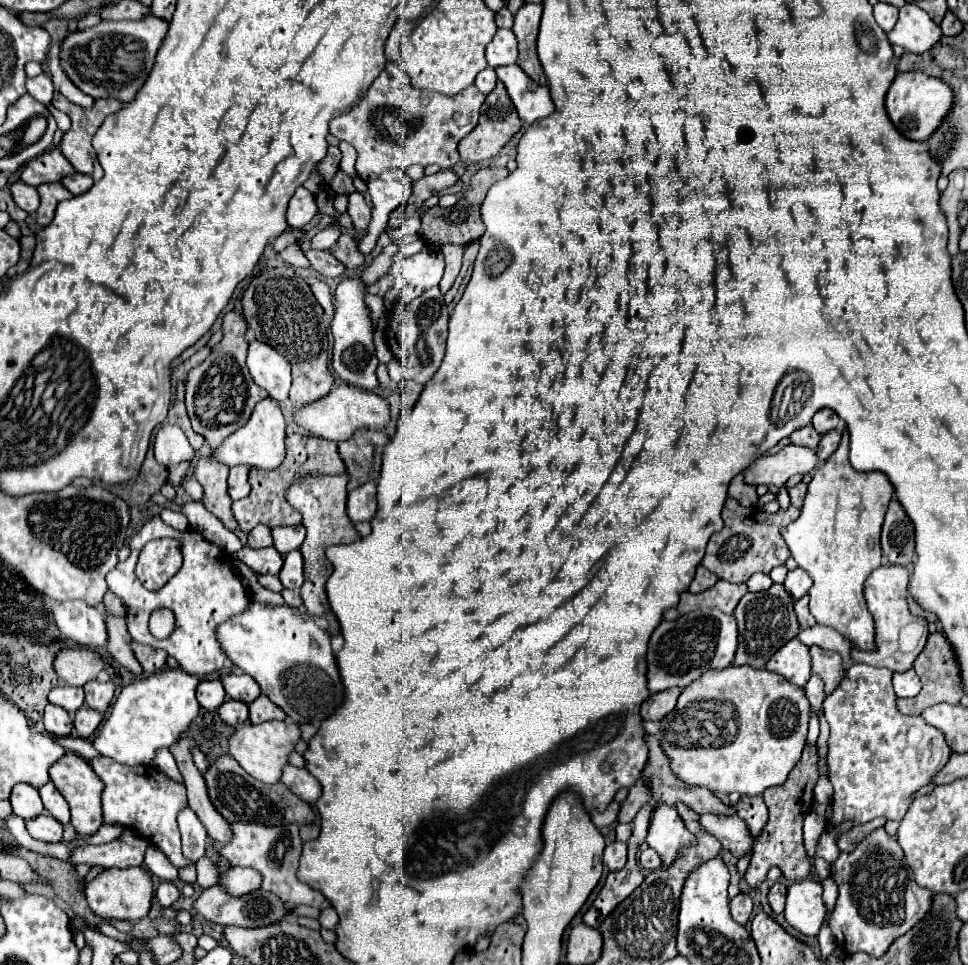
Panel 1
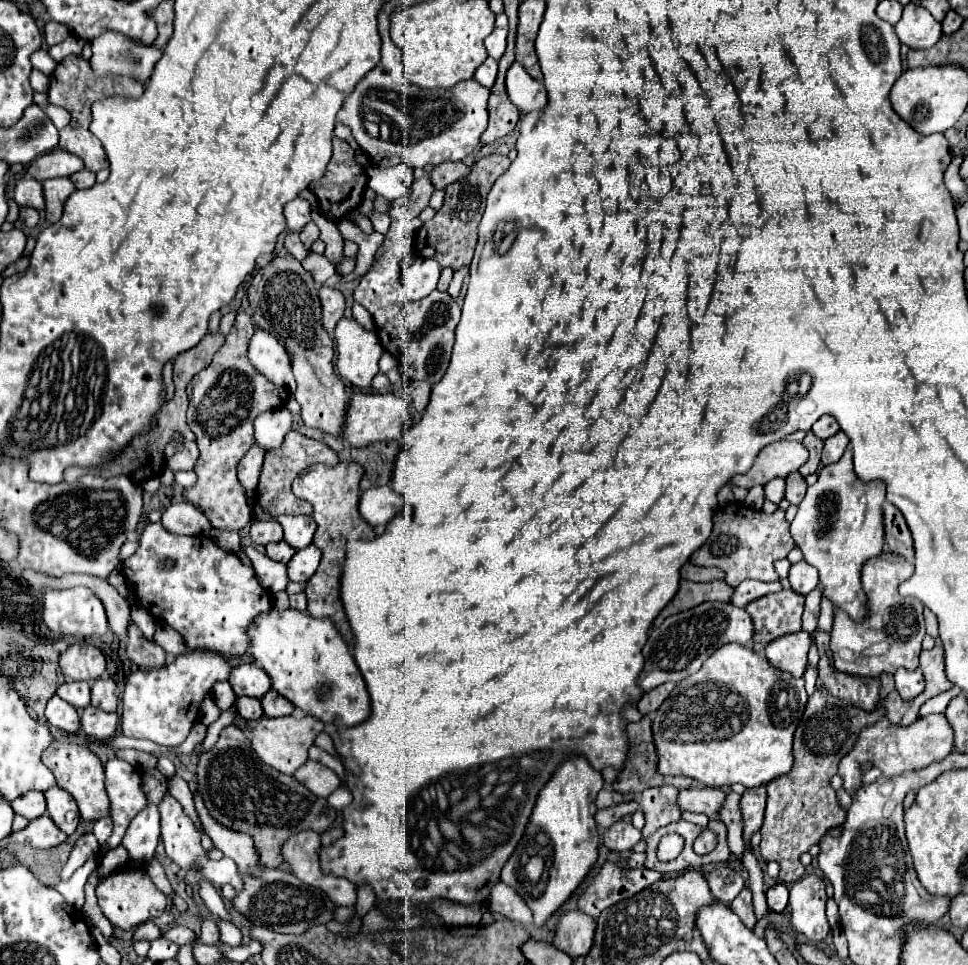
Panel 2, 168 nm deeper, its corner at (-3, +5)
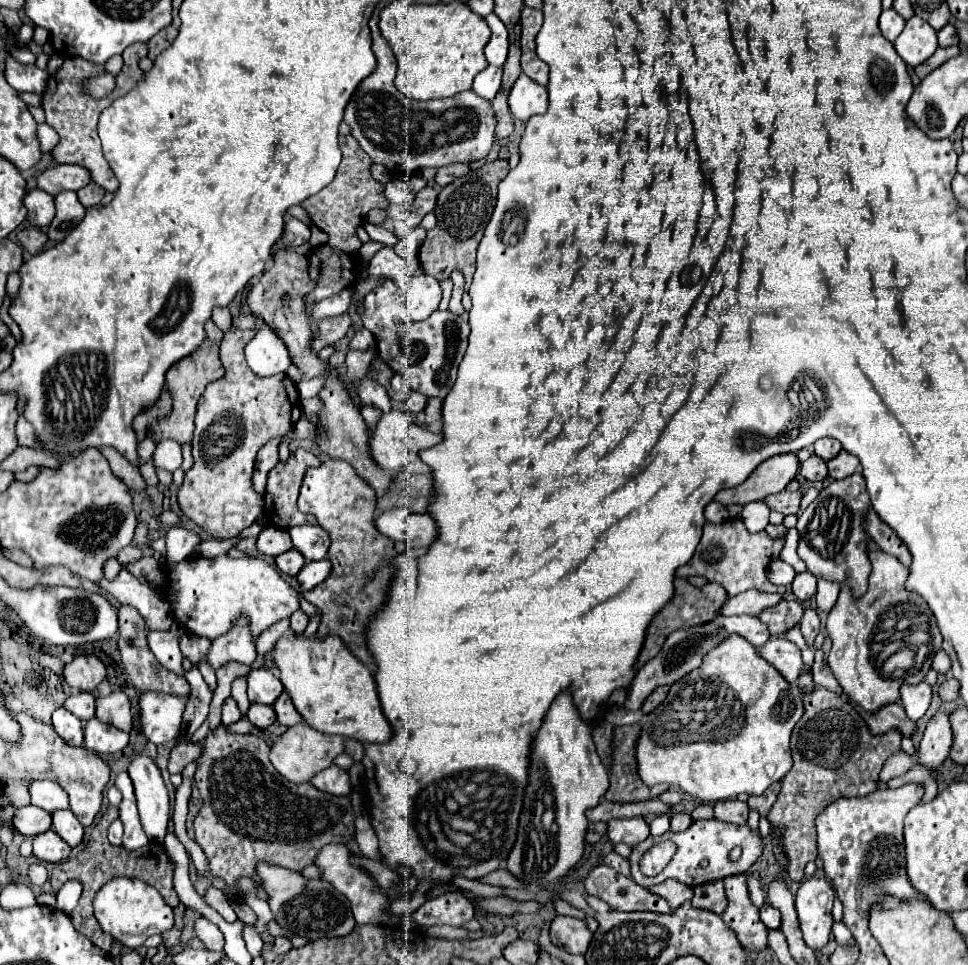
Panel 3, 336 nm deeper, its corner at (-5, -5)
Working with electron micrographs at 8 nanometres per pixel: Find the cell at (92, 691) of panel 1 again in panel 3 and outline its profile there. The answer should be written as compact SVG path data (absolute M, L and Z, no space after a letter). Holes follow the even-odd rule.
M117 691L107 697L97 697L97 719L129 733L133 727L133 715L127 695Z

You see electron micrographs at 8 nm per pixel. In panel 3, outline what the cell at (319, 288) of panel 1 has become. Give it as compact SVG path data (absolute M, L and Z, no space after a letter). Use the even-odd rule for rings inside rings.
M347 313L323 319L319 323L319 337L311 343L313 352L319 353L325 345L335 345L339 339L347 335L349 327L351 327L351 317Z

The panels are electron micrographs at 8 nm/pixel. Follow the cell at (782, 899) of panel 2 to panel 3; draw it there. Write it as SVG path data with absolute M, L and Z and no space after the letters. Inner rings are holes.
M769 905L761 907L761 921L769 927L769 929L779 929L781 925L781 913Z

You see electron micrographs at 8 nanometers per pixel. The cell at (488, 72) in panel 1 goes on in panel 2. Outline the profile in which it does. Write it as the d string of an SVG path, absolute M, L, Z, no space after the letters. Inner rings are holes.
M487 57L487 59L479 65L479 69L477 69L477 73L475 73L475 79L477 79L483 87L491 89L493 83L495 83L495 77L497 77L497 61L491 59L491 57Z

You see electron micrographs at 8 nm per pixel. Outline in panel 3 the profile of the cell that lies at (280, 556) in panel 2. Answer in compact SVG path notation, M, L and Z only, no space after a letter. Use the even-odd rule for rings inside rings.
M291 549L291 551L285 551L285 553L277 555L277 557L275 557L275 563L277 563L277 567L279 567L283 573L295 577L295 575L301 571L301 567L305 565L305 557L303 557L297 549Z

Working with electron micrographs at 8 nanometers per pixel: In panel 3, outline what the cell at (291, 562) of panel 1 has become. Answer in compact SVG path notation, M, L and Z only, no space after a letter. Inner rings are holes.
M321 559L321 561L311 561L311 563L307 563L307 565L299 571L299 575L297 575L297 581L299 581L299 585L301 585L301 591L311 591L311 589L317 587L319 583L323 583L323 581L329 577L331 569L333 569L333 565L331 565L329 559Z

